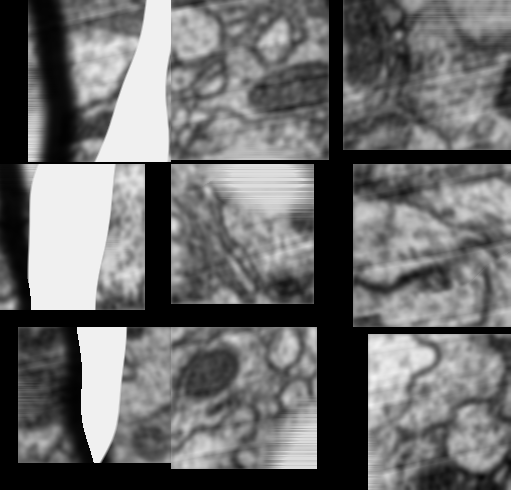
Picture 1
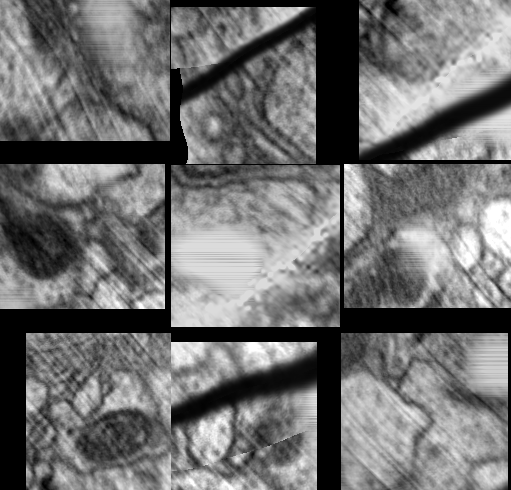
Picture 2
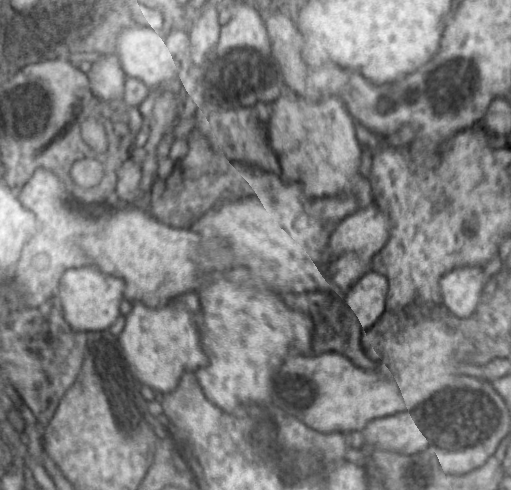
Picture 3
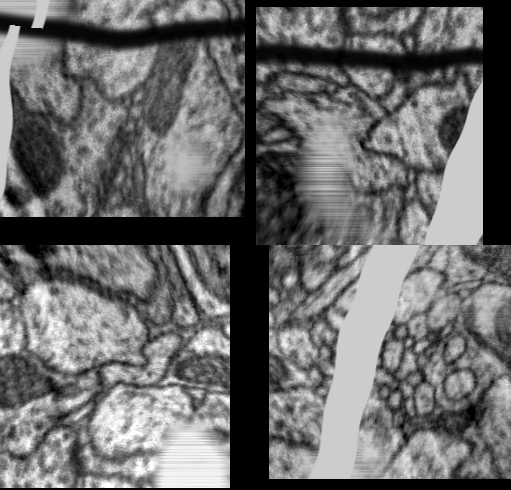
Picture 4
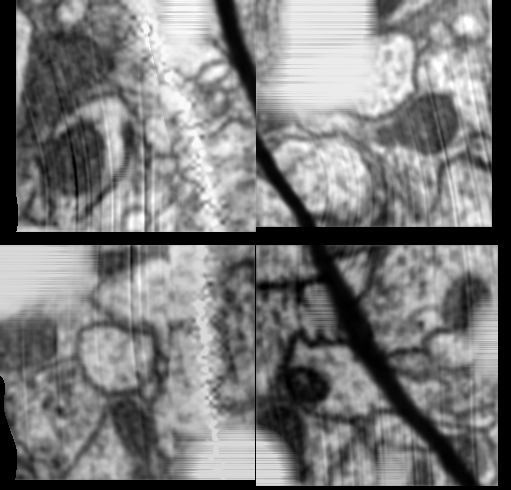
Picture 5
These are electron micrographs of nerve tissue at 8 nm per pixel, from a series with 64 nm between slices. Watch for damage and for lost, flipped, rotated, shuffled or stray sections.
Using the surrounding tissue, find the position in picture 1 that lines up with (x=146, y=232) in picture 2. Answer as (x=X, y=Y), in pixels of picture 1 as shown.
(x=143, y=435)

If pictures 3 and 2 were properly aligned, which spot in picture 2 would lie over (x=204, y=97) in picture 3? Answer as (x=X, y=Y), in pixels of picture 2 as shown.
(x=86, y=454)

